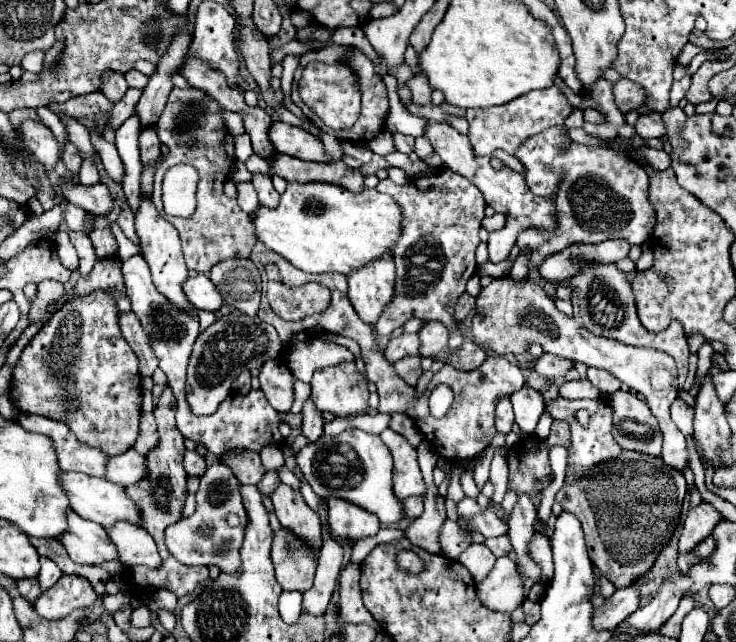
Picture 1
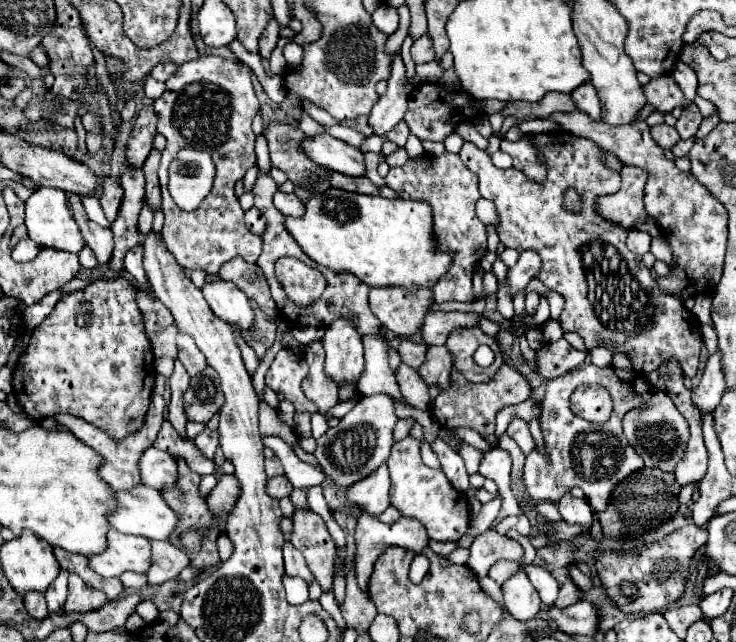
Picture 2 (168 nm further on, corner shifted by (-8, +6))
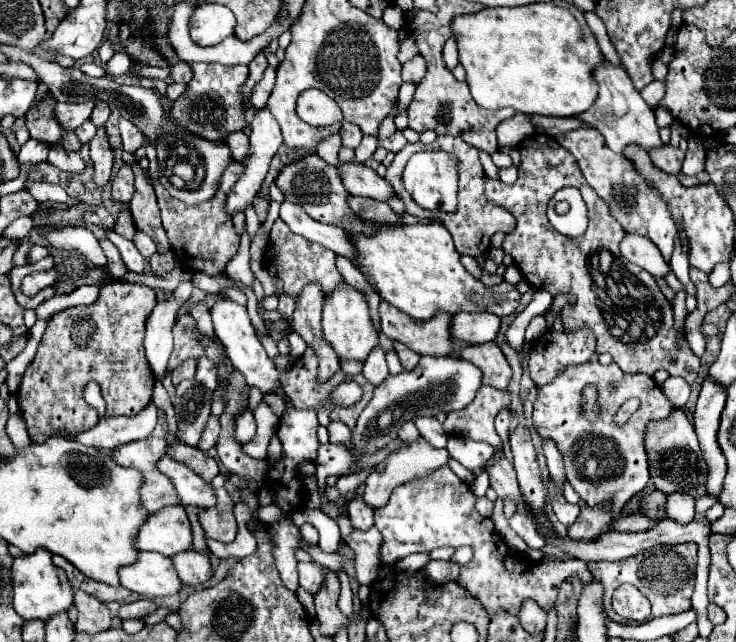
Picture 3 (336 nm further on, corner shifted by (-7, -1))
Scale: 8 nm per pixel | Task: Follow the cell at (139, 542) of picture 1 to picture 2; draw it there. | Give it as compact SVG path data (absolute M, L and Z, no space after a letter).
M151 540L151 548L153 548L153 568L149 568L147 572L147 580L151 586L175 580L179 572L185 566L189 566L189 554L181 548L175 548L169 542Z

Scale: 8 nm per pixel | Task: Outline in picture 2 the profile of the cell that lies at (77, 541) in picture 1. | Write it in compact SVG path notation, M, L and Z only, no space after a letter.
M109 530L109 548L101 556L89 556L91 568L103 578L121 576L123 572L145 574L151 566L151 544L141 536Z

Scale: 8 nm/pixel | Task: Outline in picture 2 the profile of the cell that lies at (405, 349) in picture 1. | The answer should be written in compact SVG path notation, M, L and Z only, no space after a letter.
M429 312L423 324L423 340L425 344L441 346L445 344L447 336L457 328L473 328L479 326L481 314L465 314L465 312Z

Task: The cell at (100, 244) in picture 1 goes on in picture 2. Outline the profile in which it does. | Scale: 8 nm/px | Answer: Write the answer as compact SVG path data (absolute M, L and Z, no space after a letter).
M109 174L101 176L101 188L103 188L103 194L101 194L99 202L103 206L103 212L105 212L107 220L113 222L115 216L117 216L121 198L123 198L123 188L119 184L119 176L109 176Z

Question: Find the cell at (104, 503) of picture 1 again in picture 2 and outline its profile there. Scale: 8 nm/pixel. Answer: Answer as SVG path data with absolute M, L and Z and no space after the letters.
M141 484L141 488L133 488L133 492L115 492L115 494L117 494L117 512L113 512L113 516L109 516L109 524L115 530L119 530L123 534L143 536L149 540L169 540L169 536L179 526L177 512L165 502L161 492Z

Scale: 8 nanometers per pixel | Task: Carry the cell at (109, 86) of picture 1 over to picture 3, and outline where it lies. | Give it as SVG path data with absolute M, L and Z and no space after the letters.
M120 119L118 121L120 127L120 135L122 135L122 147L128 153L136 153L136 149L144 143L144 135L136 129L134 123L130 123L128 119Z

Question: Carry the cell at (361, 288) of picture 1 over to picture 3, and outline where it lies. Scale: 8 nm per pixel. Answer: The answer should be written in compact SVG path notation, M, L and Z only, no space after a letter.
M380 303L382 333L404 343L420 355L452 355L452 339L448 335L452 315L440 311L426 321L416 321L390 303Z

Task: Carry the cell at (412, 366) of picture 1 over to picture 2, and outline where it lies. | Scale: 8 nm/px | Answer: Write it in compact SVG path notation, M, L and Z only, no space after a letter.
M401 340L399 348L397 348L401 360L405 364L409 364L411 368L419 368L419 364L423 364L425 360L425 352L427 352L427 346L425 344L417 344L417 342L411 342L411 340Z

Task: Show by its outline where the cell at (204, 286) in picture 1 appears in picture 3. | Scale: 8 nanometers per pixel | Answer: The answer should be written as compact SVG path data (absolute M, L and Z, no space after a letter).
M222 297L210 307L210 315L212 315L212 323L214 323L214 333L226 345L226 351L228 351L232 365L246 377L250 387L258 387L262 393L272 393L274 387L280 385L278 373L276 373L276 367L272 365L270 357L266 355L266 351L256 335L256 329L250 321L248 309L244 305L238 305L236 301L232 301L228 297Z

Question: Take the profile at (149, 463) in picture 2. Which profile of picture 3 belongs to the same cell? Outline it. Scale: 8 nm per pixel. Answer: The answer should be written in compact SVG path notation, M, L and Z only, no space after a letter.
M164 457L164 459L160 459L160 463L156 463L156 467L160 467L160 471L164 475L168 475L168 479L172 479L172 485L176 487L176 495L178 495L182 507L186 507L186 505L212 507L216 503L212 485L202 481L186 465L182 465L170 457Z

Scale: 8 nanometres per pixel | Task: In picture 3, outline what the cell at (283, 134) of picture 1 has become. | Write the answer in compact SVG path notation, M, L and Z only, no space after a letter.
M346 161L346 163L338 163L336 169L350 195L372 197L378 201L386 201L390 195L394 195L388 181L378 177L378 173L370 167L366 167L364 163Z

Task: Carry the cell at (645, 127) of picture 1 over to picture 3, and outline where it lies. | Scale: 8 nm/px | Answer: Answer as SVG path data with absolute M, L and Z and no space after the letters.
M660 145L660 147L656 147L656 151L650 151L650 159L652 159L652 163L654 163L658 169L676 175L676 173L680 171L680 167L682 167L684 153L680 151L680 147Z

